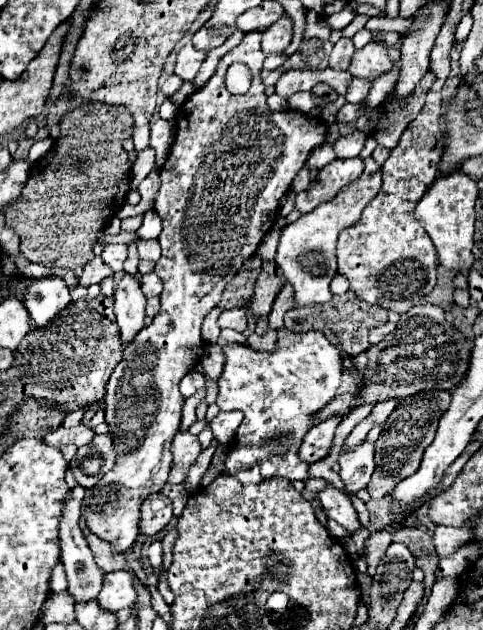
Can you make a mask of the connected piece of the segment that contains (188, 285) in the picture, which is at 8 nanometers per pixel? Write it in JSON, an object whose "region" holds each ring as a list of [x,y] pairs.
{"region":[[[247,32],[241,44],[221,58],[207,84],[195,90],[193,96],[179,108],[177,138],[171,146],[167,162],[159,170],[161,188],[155,198],[155,212],[163,220],[163,230],[157,238],[163,254],[155,264],[155,274],[163,282],[161,310],[137,336],[137,350],[149,350],[149,354],[157,354],[157,358],[133,358],[133,348],[127,348],[127,354],[115,366],[105,392],[105,422],[117,452],[115,466],[93,488],[85,490],[81,504],[81,514],[87,520],[89,530],[111,542],[113,548],[121,552],[131,548],[139,534],[141,502],[149,494],[161,492],[167,482],[173,458],[171,442],[179,432],[181,408],[185,404],[185,398],[179,392],[179,382],[195,364],[199,364],[207,348],[201,336],[201,322],[219,304],[223,288],[229,280],[255,254],[261,238],[273,228],[279,216],[279,202],[289,192],[289,186],[303,168],[309,152],[327,140],[325,122],[305,118],[303,112],[271,112],[269,122],[259,122],[257,98],[251,98],[249,90],[241,96],[229,94],[225,86],[225,72],[233,62],[247,64],[253,74],[253,82],[259,82],[259,56],[265,56],[259,42],[259,32]]]}

